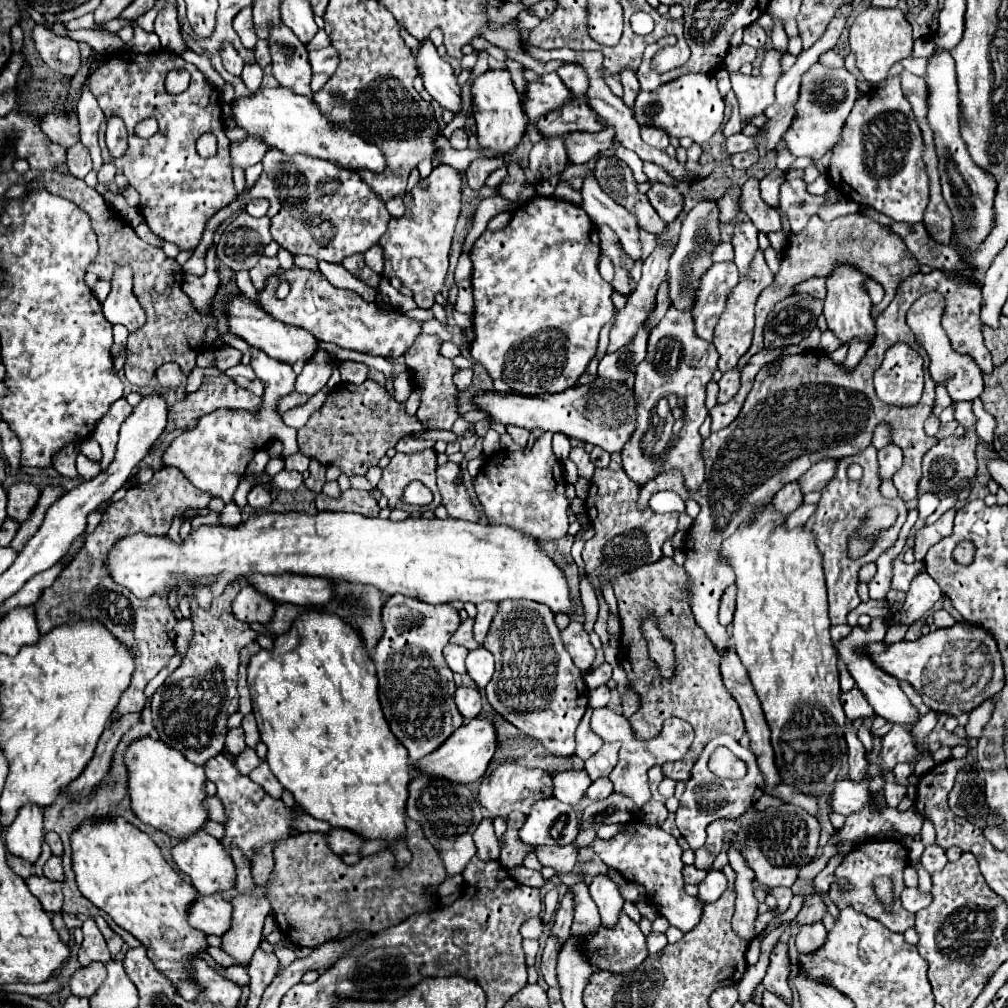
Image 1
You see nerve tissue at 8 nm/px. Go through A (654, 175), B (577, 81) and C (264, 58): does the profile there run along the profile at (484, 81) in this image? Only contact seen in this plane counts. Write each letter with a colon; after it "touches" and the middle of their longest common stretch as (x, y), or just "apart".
A: apart
B: apart
C: apart

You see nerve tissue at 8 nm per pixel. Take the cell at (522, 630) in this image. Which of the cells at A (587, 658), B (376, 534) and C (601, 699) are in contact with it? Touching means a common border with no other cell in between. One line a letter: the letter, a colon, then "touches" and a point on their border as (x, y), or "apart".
A: touches (568, 653)
B: touches (530, 600)
C: touches (587, 697)

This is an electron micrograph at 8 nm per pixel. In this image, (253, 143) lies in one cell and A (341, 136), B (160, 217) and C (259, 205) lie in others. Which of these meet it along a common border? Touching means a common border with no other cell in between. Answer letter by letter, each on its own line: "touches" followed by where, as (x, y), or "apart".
A: touches (260, 137)
B: touches (229, 156)
C: apart

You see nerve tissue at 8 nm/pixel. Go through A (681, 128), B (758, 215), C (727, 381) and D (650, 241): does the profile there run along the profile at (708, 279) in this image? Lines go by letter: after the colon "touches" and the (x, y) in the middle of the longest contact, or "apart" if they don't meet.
A: apart
B: apart
C: apart
D: apart

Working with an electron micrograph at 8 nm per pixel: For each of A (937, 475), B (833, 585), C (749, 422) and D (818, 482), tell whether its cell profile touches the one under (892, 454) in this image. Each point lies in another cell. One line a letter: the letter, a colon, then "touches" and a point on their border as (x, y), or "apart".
A: apart
B: touches (878, 466)
C: touches (902, 457)
D: apart

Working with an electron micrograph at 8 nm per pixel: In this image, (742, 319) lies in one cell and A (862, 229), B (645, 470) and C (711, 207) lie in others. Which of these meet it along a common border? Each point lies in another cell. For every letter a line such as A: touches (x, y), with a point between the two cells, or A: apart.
A: touches (753, 326)
B: touches (717, 353)
C: apart

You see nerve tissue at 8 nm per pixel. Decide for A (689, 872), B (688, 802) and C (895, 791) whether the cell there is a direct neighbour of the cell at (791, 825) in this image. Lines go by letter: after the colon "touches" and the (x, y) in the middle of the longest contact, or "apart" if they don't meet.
A: touches (700, 868)
B: touches (717, 820)
C: apart

